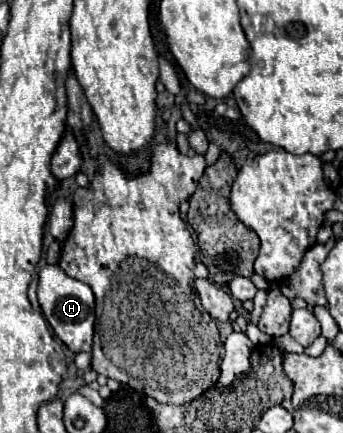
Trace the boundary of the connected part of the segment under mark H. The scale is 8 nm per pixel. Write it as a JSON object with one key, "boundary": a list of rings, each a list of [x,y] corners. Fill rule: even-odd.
{"boundary":[[[45,266],[39,272],[39,288],[37,288],[39,304],[53,332],[71,352],[91,352],[95,324],[95,298],[87,284],[69,278],[59,266]]]}

